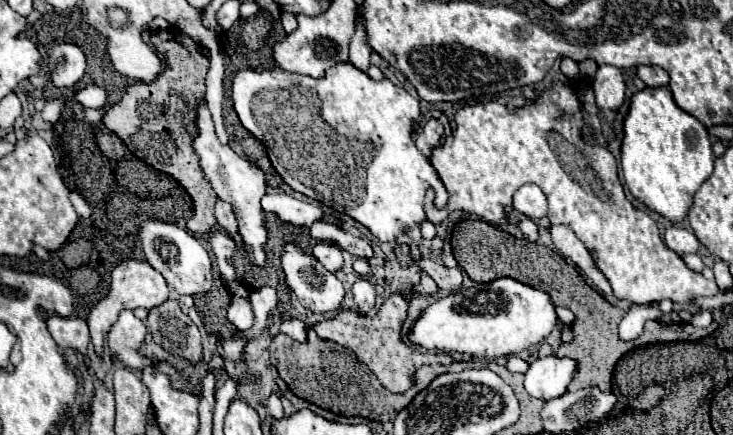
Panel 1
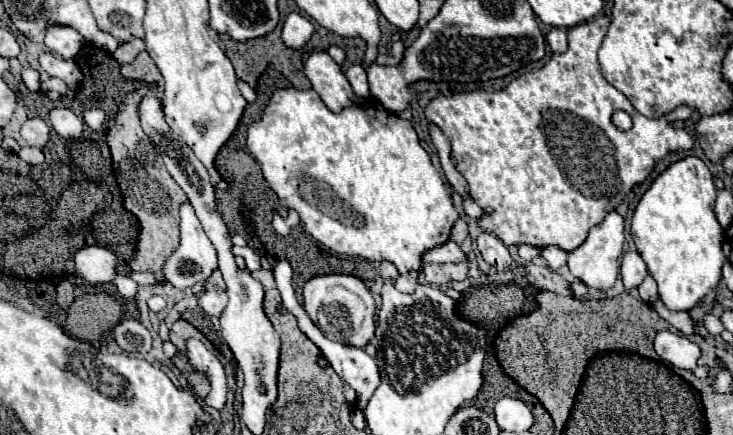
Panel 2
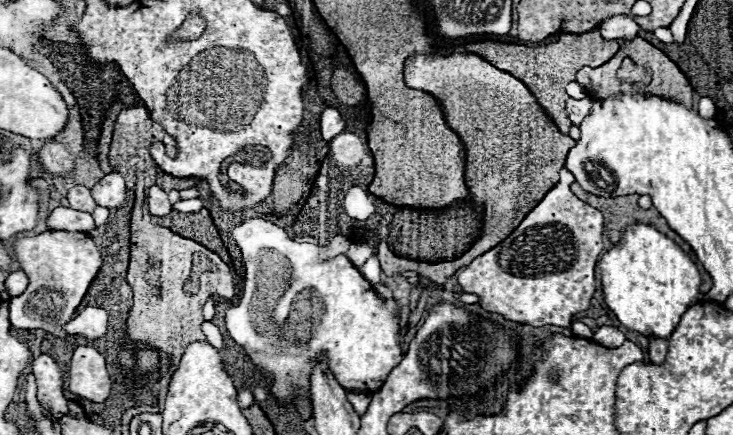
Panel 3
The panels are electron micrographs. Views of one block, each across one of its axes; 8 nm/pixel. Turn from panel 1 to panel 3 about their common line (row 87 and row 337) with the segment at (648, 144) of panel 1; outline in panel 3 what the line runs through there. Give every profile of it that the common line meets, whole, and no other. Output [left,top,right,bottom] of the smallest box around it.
[600,222,698,338]

